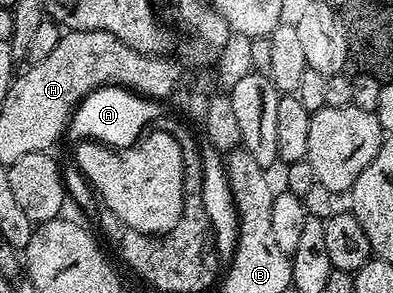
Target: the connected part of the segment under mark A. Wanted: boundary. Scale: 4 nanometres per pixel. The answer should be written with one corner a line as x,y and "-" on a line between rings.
118,86
99,88
97,91
91,92
75,109
68,124
67,136
75,140
74,142
98,142
116,149
130,147
144,135
144,132
151,126
149,124
153,120
157,119
156,121
158,121
162,117
161,108
157,104
160,103
134,93
130,89

